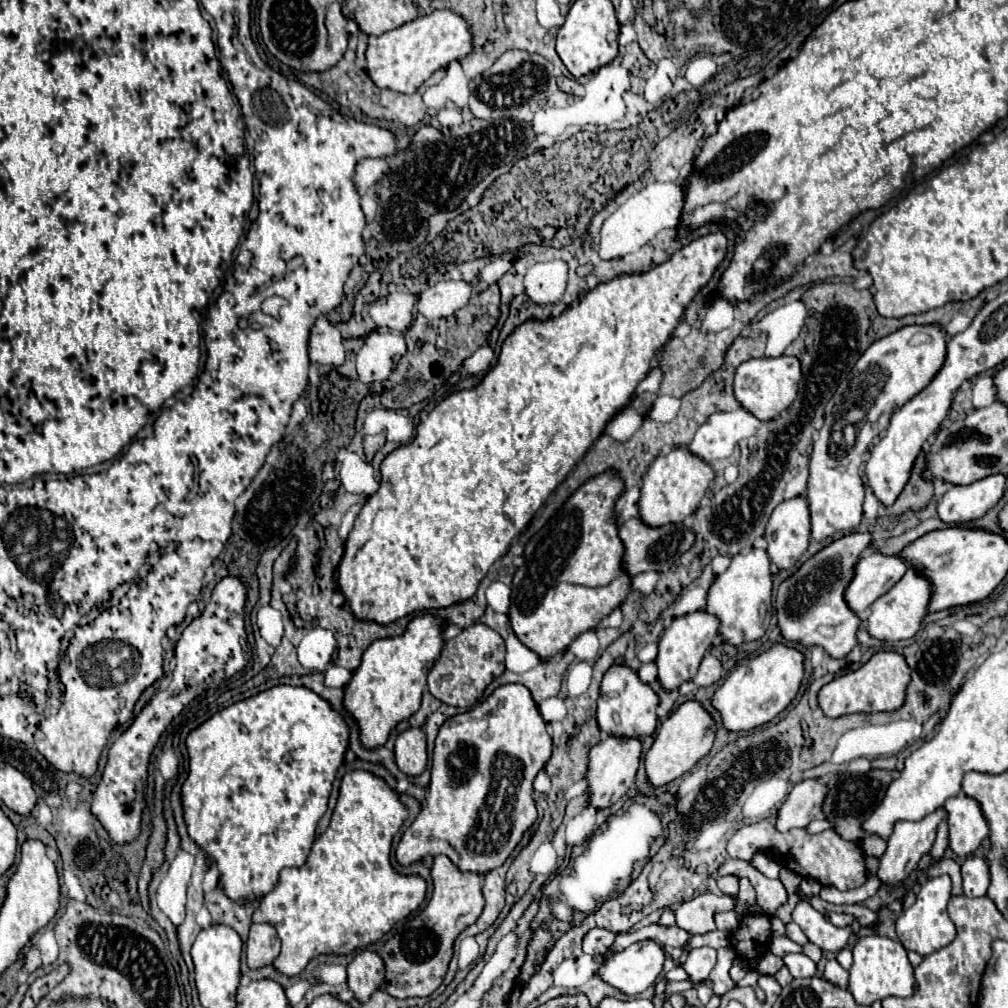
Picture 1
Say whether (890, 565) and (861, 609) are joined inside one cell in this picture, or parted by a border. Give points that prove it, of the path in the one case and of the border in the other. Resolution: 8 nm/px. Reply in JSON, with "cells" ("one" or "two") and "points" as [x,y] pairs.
{"cells":"one","points":[[873,586]]}

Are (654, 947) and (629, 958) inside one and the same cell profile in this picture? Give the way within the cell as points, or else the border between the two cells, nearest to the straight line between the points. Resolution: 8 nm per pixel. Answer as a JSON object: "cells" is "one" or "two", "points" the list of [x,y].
{"cells":"one","points":[[633,959]]}

